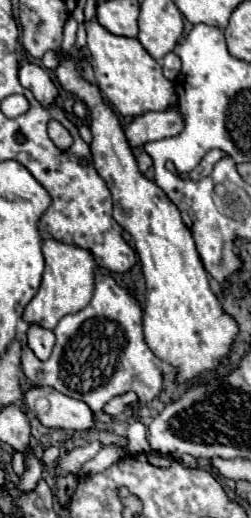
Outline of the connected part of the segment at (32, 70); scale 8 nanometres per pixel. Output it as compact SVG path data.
M21 60L19 80L21 80L21 86L27 88L27 90L31 90L33 96L35 96L35 100L39 100L45 108L49 108L55 102L55 98L59 96L57 86L51 82L47 70L41 68L41 66L37 66L37 64Z

